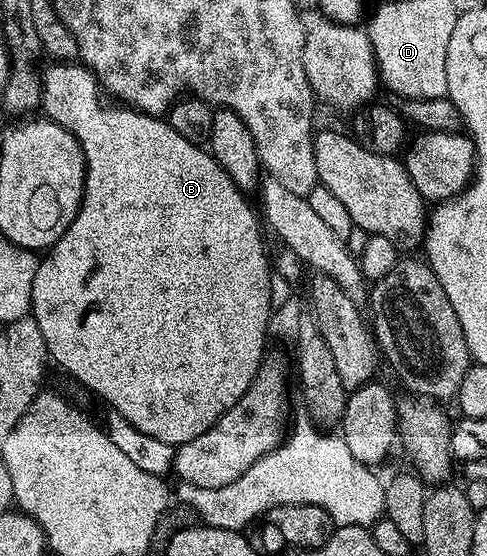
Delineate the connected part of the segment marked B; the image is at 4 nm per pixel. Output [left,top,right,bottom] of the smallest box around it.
[30,60,272,448]

